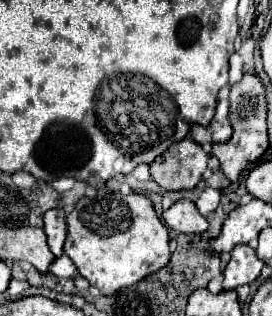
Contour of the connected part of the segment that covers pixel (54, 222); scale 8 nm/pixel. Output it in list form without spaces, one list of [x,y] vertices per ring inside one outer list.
[[[47,210],[45,216],[45,234],[47,234],[47,244],[55,256],[63,254],[63,244],[67,238],[67,226],[65,226],[65,212],[63,210]]]

